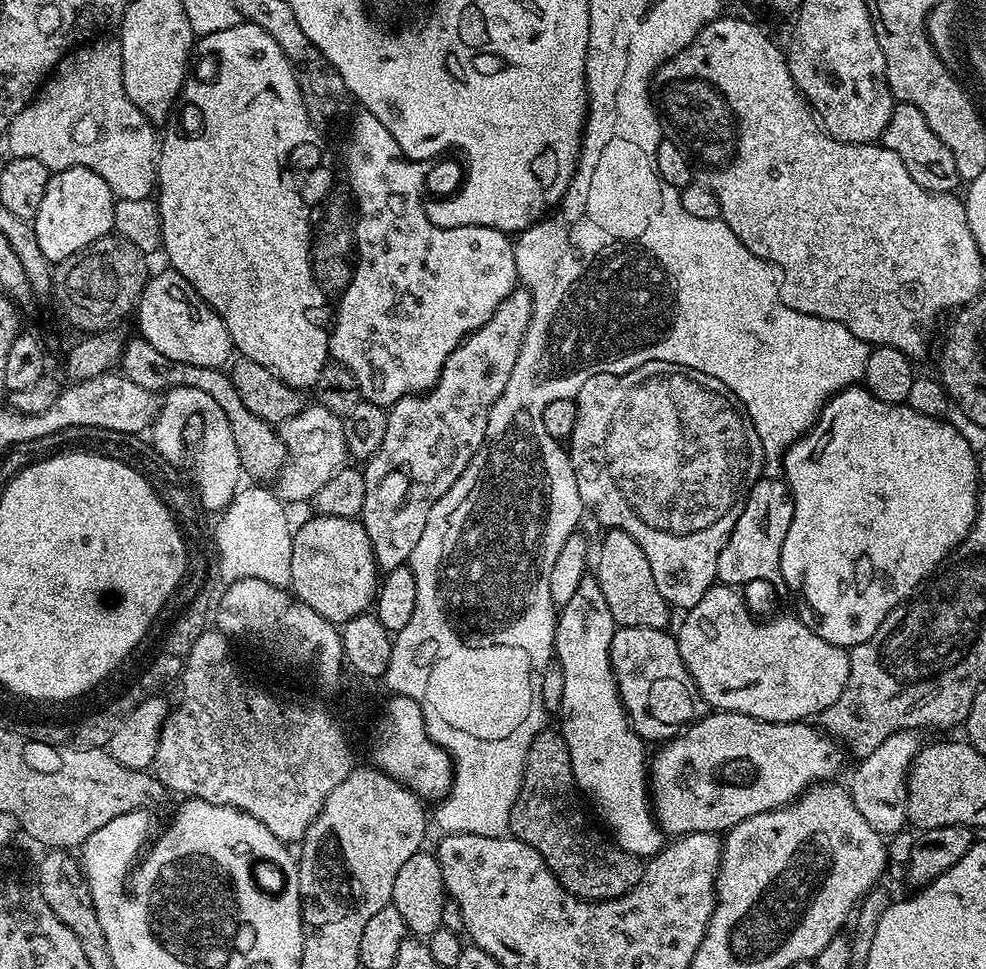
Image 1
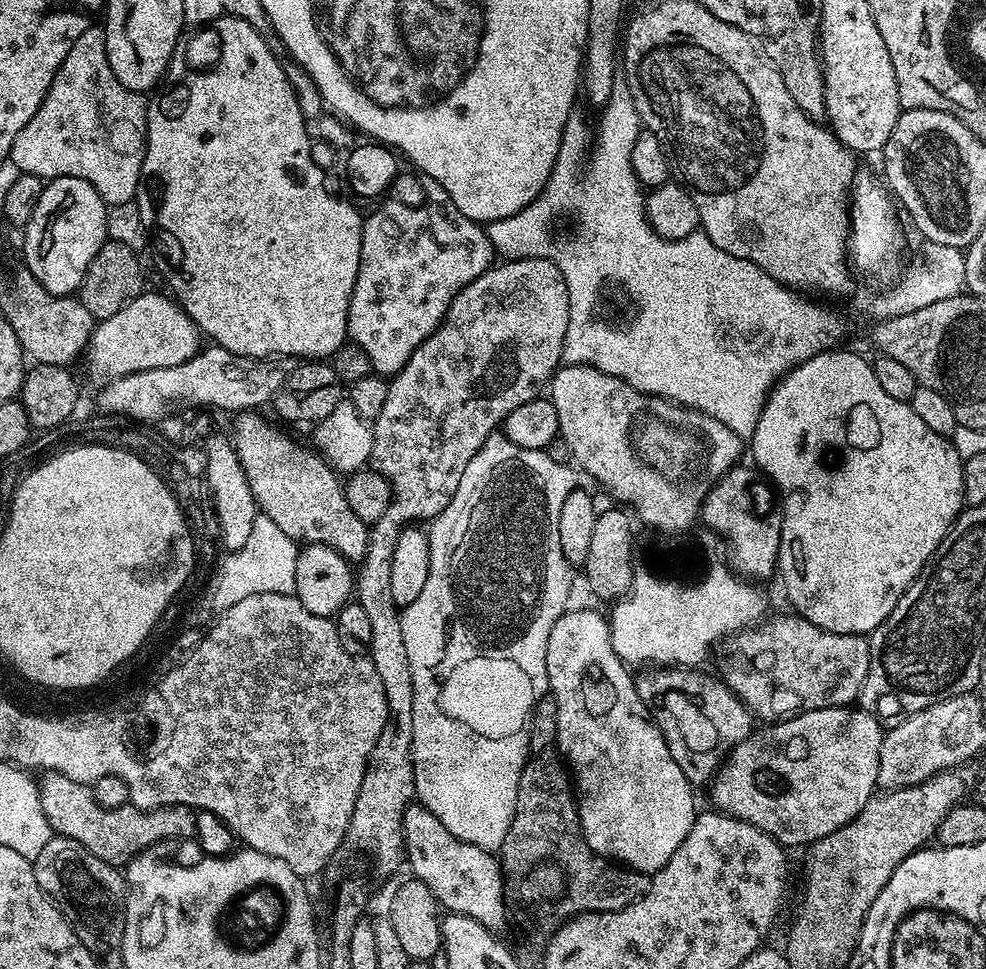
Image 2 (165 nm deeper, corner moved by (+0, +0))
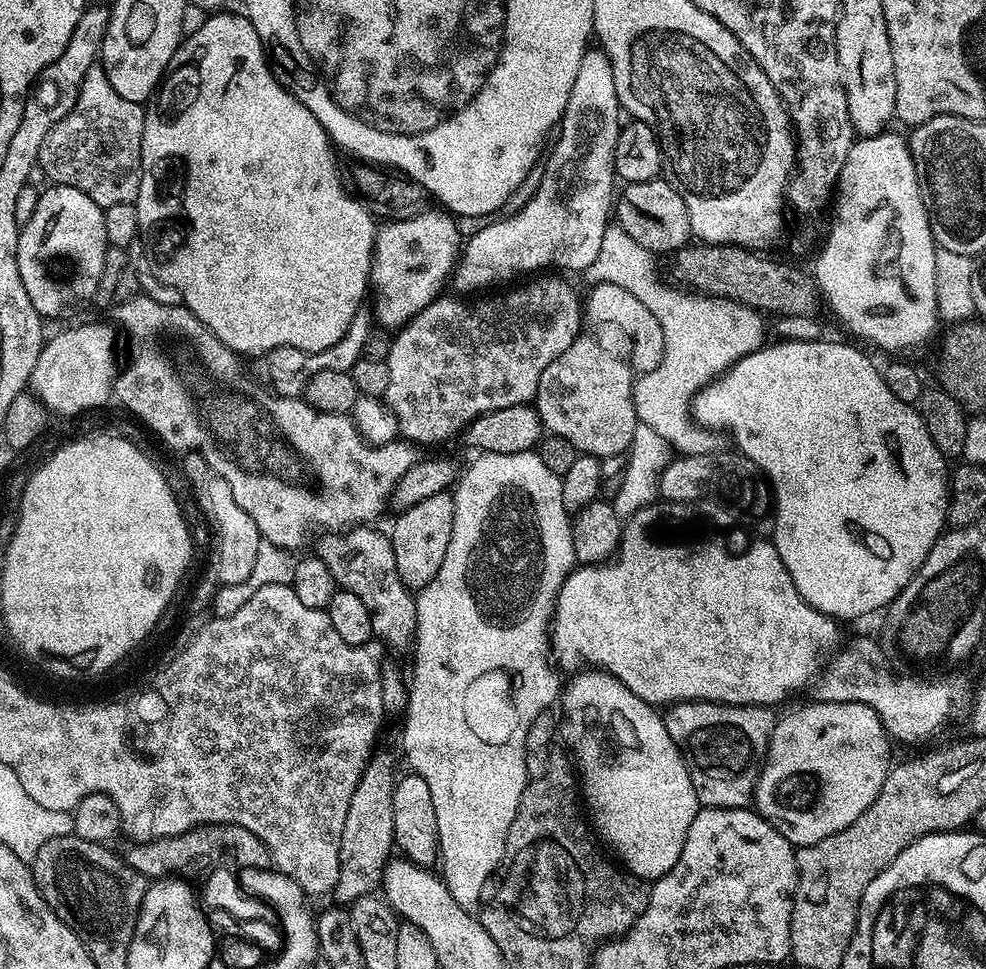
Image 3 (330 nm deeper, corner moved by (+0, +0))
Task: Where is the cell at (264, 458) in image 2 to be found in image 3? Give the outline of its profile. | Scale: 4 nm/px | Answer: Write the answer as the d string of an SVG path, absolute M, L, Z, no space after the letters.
M358 526L347 533L348 544L337 548L319 549L320 559L330 566L340 588L358 594L372 612L372 635L388 648L404 652L416 643L416 602L413 593L402 582L398 574L398 562L394 562L394 546L391 535L382 533L376 526Z

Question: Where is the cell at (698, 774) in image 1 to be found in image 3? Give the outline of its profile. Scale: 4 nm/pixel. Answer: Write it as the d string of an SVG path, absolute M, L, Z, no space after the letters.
M842 702L841 704L804 704L793 712L781 715L776 721L776 729L768 759L760 771L754 797L755 811L769 820L793 846L803 846L822 842L838 830L846 830L882 790L890 771L888 764L888 744L890 737L884 729L884 722L878 713L865 704Z

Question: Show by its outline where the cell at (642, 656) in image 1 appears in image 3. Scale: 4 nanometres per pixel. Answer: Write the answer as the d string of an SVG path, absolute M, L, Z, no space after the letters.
M686 700L663 713L664 725L674 738L694 782L696 799L706 808L746 808L753 803L760 771L768 759L777 713L759 704L709 704Z

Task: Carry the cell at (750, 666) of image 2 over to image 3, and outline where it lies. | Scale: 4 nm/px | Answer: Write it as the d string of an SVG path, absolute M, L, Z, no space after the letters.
M862 640L839 653L819 677L819 699L825 704L854 702L873 708L884 722L893 741L920 744L940 732L948 719L956 720L970 708L970 692L952 680L919 680L916 676L896 676L884 652L872 640Z

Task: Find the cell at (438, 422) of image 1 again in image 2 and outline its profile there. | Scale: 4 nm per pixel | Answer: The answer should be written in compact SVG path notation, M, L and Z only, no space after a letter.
M531 256L525 260L504 260L487 268L451 300L444 321L436 327L434 334L430 334L430 338L410 354L402 370L388 380L386 403L382 406L382 414L378 414L372 424L371 463L375 471L388 479L392 501L386 506L386 514L369 527L366 554L354 574L354 596L370 621L368 656L374 662L374 670L378 670L378 678L382 678L388 720L368 759L368 769L362 778L362 790L358 790L358 802L354 802L346 840L358 851L365 852L384 876L398 871L400 864L402 868L405 863L402 822L416 794L412 761L414 674L410 674L406 638L402 638L402 609L394 602L394 594L390 594L390 558L394 558L394 546L398 546L401 530L417 522L430 522L450 506L450 498L454 498L454 490L458 490L458 482L462 482L462 473L466 466L470 466L470 458L478 454L486 438L503 425L510 410L518 410L522 402L537 399L543 388L545 391L552 375L561 367L569 322L570 298L566 278L562 278L562 270L558 270L552 259Z

